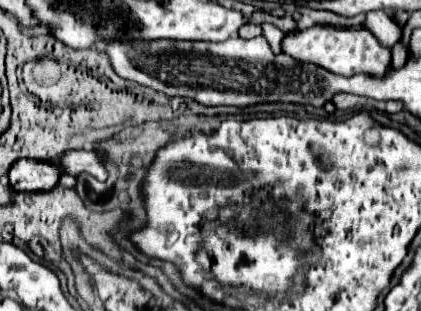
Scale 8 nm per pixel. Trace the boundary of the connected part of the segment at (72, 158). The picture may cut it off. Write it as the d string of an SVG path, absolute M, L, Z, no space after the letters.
M69 150L65 154L61 154L55 164L63 164L63 174L71 174L77 176L79 172L89 172L91 176L95 176L97 180L105 180L107 172L103 168L103 158L99 154L95 154L93 150Z

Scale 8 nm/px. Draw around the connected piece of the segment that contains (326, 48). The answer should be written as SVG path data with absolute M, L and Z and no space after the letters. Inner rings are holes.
M313 24L303 30L291 30L283 36L281 42L283 54L319 64L327 72L335 72L339 76L367 74L367 76L385 76L391 70L391 48L383 46L373 32L365 26L333 26L333 24Z

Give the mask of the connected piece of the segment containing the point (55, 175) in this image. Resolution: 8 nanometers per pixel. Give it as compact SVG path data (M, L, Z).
M19 160L11 166L7 178L13 192L39 192L51 190L59 182L61 170L53 162Z

